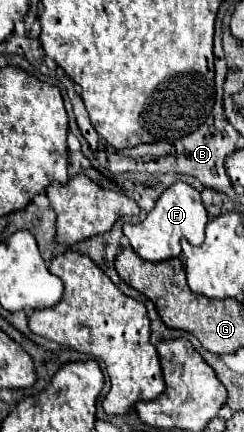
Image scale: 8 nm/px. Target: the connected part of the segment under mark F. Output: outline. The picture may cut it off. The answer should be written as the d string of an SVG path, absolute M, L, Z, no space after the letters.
M176 182L162 192L162 196L156 200L154 210L142 222L124 224L124 236L130 240L130 246L142 260L162 262L162 260L180 256L182 238L188 238L190 244L196 244L196 246L202 244L206 224L208 224L208 216L200 200L200 192L184 182Z

